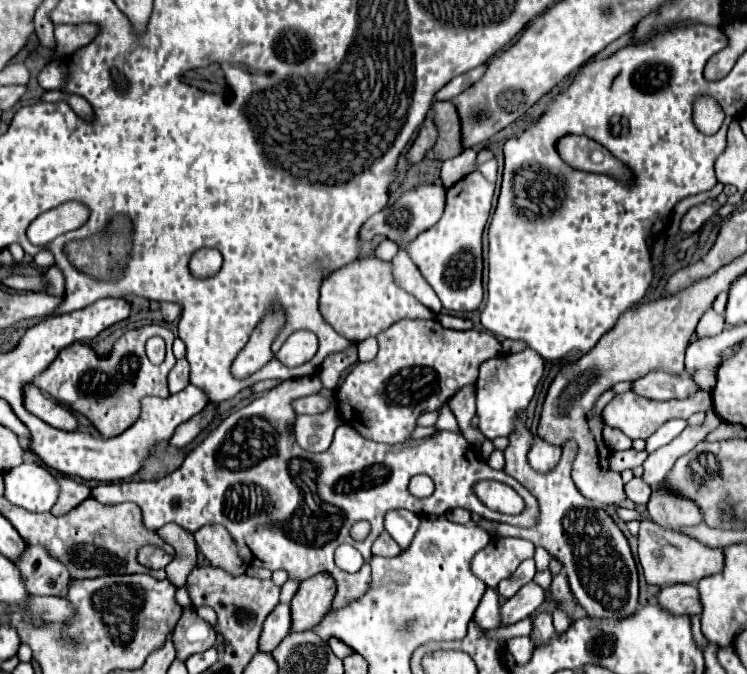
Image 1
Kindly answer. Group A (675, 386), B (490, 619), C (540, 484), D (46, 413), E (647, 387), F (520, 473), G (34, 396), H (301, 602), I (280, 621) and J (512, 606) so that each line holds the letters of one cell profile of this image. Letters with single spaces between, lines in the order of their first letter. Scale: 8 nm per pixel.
A E
B
C F
D G
H
I
J

